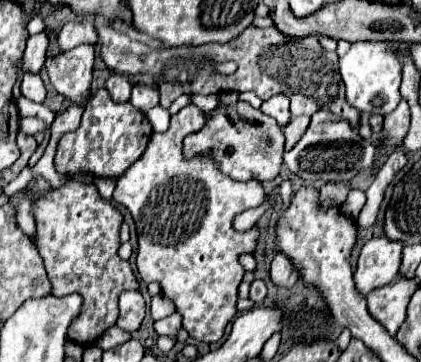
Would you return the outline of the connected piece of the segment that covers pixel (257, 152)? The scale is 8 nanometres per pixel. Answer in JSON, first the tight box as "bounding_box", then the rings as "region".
{"bounding_box":[184,101,284,181],"region":[[[238,101],[234,107],[218,107],[210,113],[208,123],[202,131],[184,139],[184,155],[208,155],[220,163],[220,169],[236,181],[272,181],[278,177],[282,167],[284,135],[282,127],[260,109]]]}

